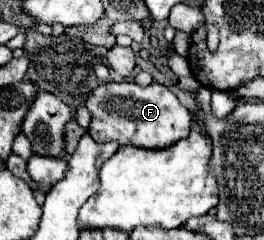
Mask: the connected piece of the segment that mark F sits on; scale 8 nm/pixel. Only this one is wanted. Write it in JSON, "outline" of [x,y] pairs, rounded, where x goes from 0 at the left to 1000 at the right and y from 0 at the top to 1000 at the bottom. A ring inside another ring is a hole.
{"outline":[[[413,338],[375,354],[322,413],[322,446],[345,471],[337,563],[375,588],[443,588],[466,604],[511,604],[549,621],[617,621],[678,579],[701,579],[731,521],[731,479],[678,429],[678,413],[602,346],[572,346],[564,363],[527,363],[504,338]]]}

